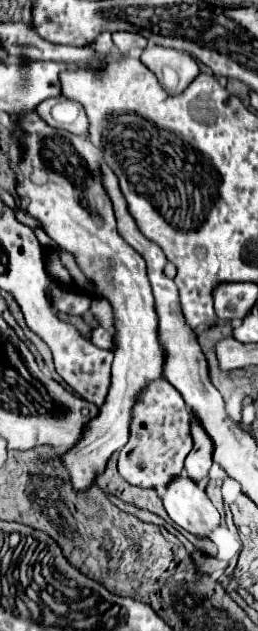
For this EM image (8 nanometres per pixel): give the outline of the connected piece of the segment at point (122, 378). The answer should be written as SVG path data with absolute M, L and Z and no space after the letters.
M37 111L23 113L17 121L19 127L19 155L17 155L17 169L21 173L21 179L17 181L17 193L19 197L27 197L27 213L35 217L43 231L63 249L73 253L77 257L79 267L83 273L95 281L99 293L109 299L109 303L115 309L115 327L117 327L117 351L113 361L113 377L111 377L111 389L101 405L101 411L95 419L91 419L85 427L83 439L77 443L75 449L69 449L63 455L63 461L69 469L71 481L75 489L87 489L95 475L105 469L107 459L111 453L119 451L127 439L129 439L129 417L131 407L135 405L135 399L141 389L147 387L149 381L159 379L163 375L163 349L157 339L157 315L153 307L153 293L145 271L145 259L117 233L117 221L113 213L113 205L109 201L109 195L105 193L103 181L101 181L101 163L103 153L97 149L87 137L77 137L73 133L65 133L65 129L53 129L41 117L37 117Z

